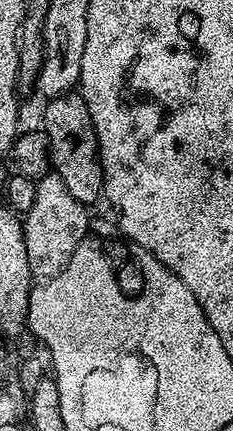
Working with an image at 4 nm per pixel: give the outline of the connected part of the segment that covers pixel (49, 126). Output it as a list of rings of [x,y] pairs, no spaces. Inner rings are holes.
[[[69,92],[57,98],[47,99],[42,129],[50,140],[51,169],[66,184],[70,194],[79,202],[93,204],[101,201],[104,193],[104,169],[98,157],[98,140],[86,100],[79,92]]]

